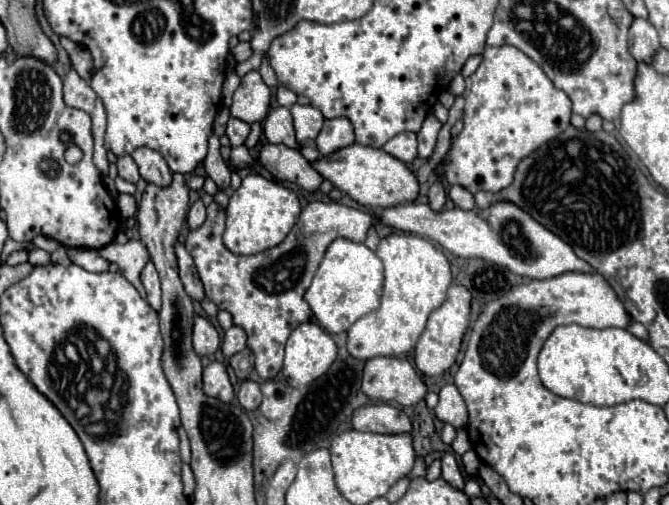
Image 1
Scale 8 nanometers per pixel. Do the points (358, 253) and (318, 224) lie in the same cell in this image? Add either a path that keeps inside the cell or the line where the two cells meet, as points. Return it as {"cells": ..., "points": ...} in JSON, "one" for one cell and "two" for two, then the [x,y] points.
{"cells":"two","points":[[310,286],[314,273],[317,272],[321,265],[325,250],[333,240],[341,237],[353,240],[353,242],[363,243]]}

